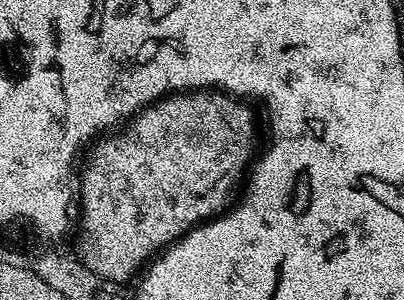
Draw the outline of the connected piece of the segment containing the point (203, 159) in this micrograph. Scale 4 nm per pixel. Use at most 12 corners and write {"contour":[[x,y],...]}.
{"contour":[[170,93],[79,169],[75,253],[132,282],[238,200],[257,121]]}

